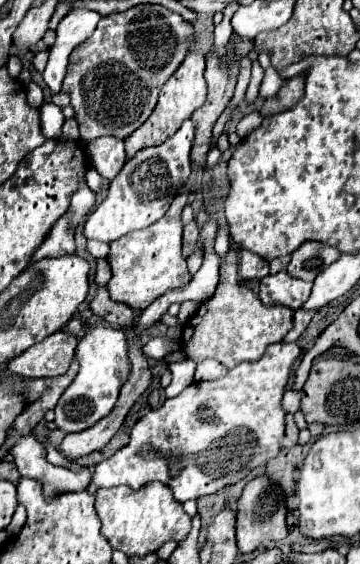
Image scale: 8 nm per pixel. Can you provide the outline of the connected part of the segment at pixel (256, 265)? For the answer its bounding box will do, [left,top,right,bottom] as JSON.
[239,250,269,282]

